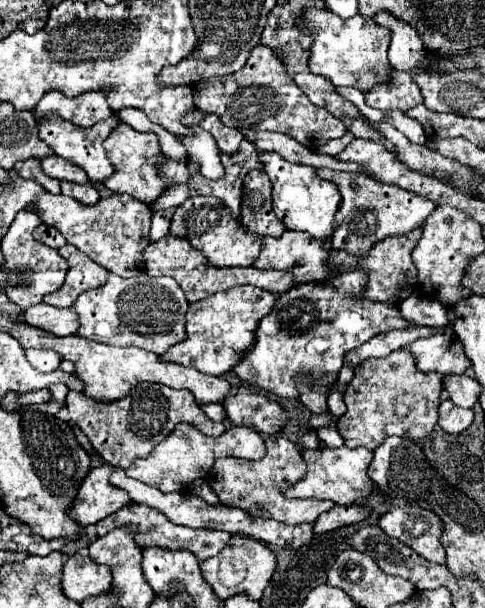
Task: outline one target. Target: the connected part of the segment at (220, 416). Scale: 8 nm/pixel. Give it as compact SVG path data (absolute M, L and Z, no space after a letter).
M212 403L212 405L202 405L200 409L202 409L202 411L206 413L206 417L210 417L212 421L224 421L224 417L226 417L226 415L224 415L224 407L222 407L220 403L218 403L218 405L216 405L216 403Z

